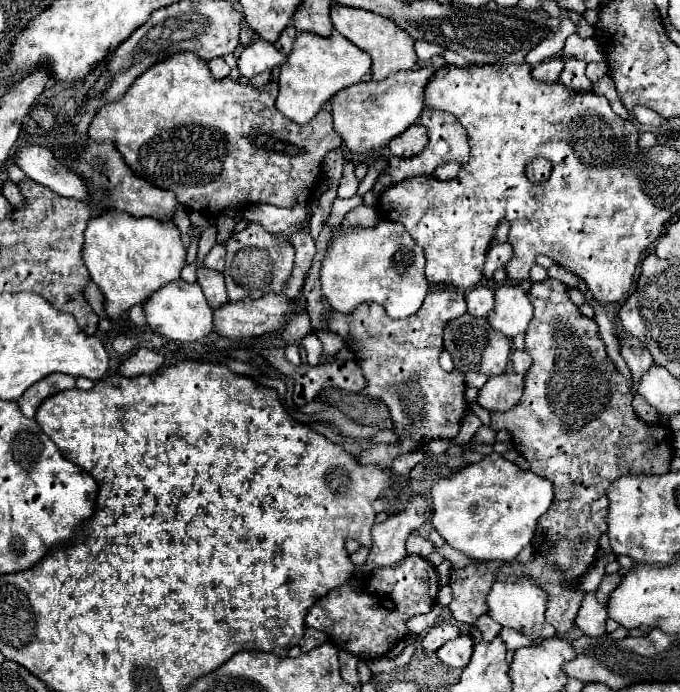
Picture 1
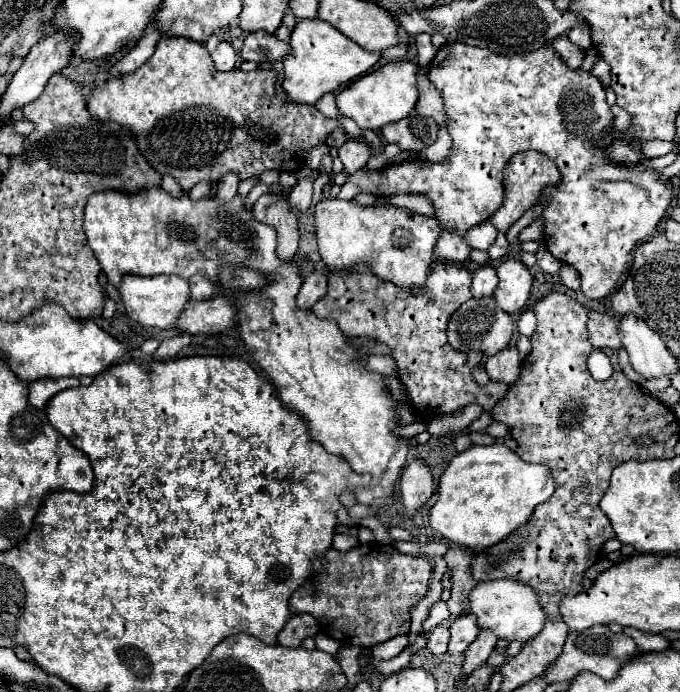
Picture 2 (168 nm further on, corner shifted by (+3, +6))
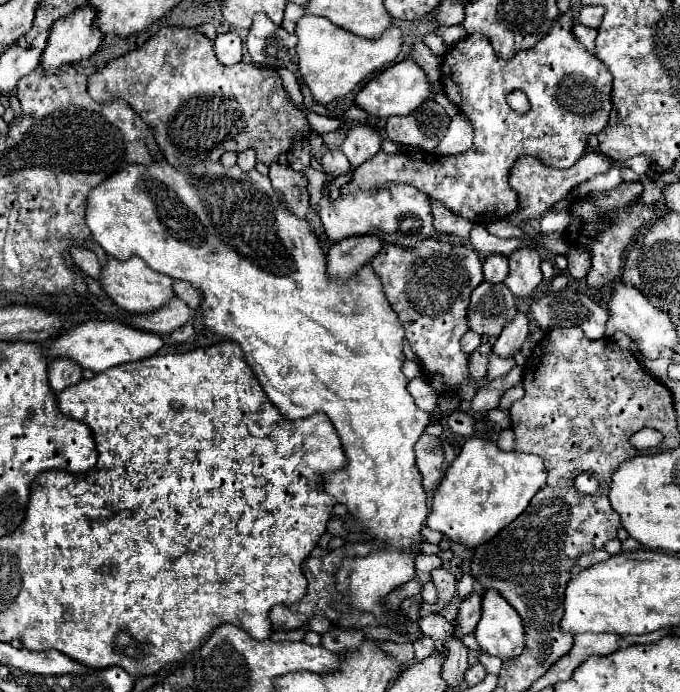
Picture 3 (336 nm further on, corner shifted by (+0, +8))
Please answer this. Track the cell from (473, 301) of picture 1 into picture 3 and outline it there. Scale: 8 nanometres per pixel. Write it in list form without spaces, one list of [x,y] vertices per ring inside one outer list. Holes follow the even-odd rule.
[[[490,254],[484,260],[484,280],[490,284],[504,282],[508,274],[508,258],[504,254]]]

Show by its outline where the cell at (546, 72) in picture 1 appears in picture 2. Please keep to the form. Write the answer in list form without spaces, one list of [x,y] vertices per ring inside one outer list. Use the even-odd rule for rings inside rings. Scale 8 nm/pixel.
[[[567,36],[555,38],[553,40],[553,48],[561,54],[563,62],[569,68],[581,68],[581,62],[585,58],[585,50],[583,48],[575,48],[575,44],[571,44],[571,40],[567,40]]]

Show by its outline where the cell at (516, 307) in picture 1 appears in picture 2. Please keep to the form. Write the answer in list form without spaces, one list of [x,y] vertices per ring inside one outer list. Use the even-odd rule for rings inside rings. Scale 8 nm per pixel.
[[[509,258],[499,264],[499,284],[495,288],[495,298],[499,308],[509,314],[517,314],[525,308],[533,284],[533,276],[521,260]]]

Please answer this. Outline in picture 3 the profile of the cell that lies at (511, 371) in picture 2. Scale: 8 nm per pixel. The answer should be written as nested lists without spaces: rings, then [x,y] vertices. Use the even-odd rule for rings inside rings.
[[[518,312],[514,322],[506,324],[506,330],[502,330],[498,340],[494,342],[492,352],[498,354],[500,358],[514,358],[526,338],[528,338],[528,318],[522,312]]]

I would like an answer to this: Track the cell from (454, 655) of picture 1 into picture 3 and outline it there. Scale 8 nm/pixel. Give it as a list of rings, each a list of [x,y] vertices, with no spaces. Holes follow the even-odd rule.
[[[470,594],[468,598],[462,600],[460,608],[458,608],[458,616],[456,616],[456,622],[454,622],[454,636],[456,638],[464,638],[468,634],[474,632],[478,620],[480,620],[480,600],[482,600],[482,594]]]

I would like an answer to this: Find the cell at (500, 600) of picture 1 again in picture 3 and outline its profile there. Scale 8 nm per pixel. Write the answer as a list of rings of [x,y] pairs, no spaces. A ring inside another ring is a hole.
[[[492,588],[482,596],[482,618],[474,634],[484,652],[502,660],[520,656],[524,650],[522,618],[508,600]]]

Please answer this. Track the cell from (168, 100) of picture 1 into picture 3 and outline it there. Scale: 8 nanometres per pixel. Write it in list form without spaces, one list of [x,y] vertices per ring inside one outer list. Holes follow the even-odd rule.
[[[168,26],[158,30],[142,48],[108,62],[100,72],[92,74],[88,78],[88,94],[96,102],[110,102],[116,98],[126,100],[132,110],[152,126],[160,152],[176,170],[202,162],[218,162],[224,152],[240,154],[244,150],[254,150],[256,160],[270,166],[280,154],[292,148],[298,132],[310,126],[304,114],[286,96],[276,70],[258,68],[246,62],[234,66],[220,64],[212,50],[212,42],[196,28]]]

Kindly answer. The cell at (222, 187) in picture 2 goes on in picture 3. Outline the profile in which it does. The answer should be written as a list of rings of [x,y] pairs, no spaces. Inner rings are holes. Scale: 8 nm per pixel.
[[[246,150],[246,152],[240,152],[238,154],[238,162],[236,162],[244,172],[250,172],[250,168],[256,166],[256,156],[254,156],[254,150]]]

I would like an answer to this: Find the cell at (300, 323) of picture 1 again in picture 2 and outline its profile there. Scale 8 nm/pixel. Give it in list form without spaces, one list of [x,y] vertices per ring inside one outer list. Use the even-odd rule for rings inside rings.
[[[313,272],[301,286],[297,294],[297,304],[301,308],[311,308],[317,300],[321,300],[327,292],[327,274]]]

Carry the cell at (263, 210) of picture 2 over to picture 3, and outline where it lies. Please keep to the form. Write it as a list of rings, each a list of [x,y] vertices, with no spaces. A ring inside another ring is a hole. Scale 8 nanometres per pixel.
[[[274,162],[270,166],[270,180],[276,192],[282,194],[282,202],[286,210],[290,210],[300,220],[308,214],[308,192],[306,192],[306,176],[302,172],[294,172],[290,166],[280,166]]]

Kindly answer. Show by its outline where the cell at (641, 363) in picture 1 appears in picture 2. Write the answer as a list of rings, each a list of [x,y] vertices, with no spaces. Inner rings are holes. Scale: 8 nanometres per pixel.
[[[589,312],[587,320],[587,332],[589,340],[595,348],[621,348],[619,340],[619,316],[617,314],[605,314],[605,312]]]

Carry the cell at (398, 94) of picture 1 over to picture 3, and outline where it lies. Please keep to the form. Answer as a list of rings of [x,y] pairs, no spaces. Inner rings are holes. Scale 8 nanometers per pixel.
[[[402,60],[372,80],[364,84],[364,88],[356,94],[354,102],[358,108],[362,108],[366,114],[376,118],[390,118],[390,116],[408,116],[412,114],[426,98],[430,96],[430,84],[426,82],[424,70],[414,60]]]

